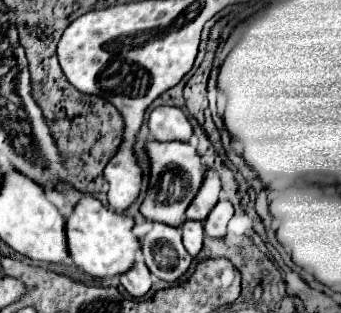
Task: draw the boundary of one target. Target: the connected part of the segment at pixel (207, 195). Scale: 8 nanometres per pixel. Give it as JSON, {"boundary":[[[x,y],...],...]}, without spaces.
{"boundary":[[[208,169],[202,189],[198,191],[198,195],[194,197],[194,201],[190,203],[190,207],[186,211],[186,219],[204,221],[208,217],[208,213],[212,211],[212,207],[218,203],[220,189],[222,189],[222,185],[220,185],[218,173],[214,169]]]}

